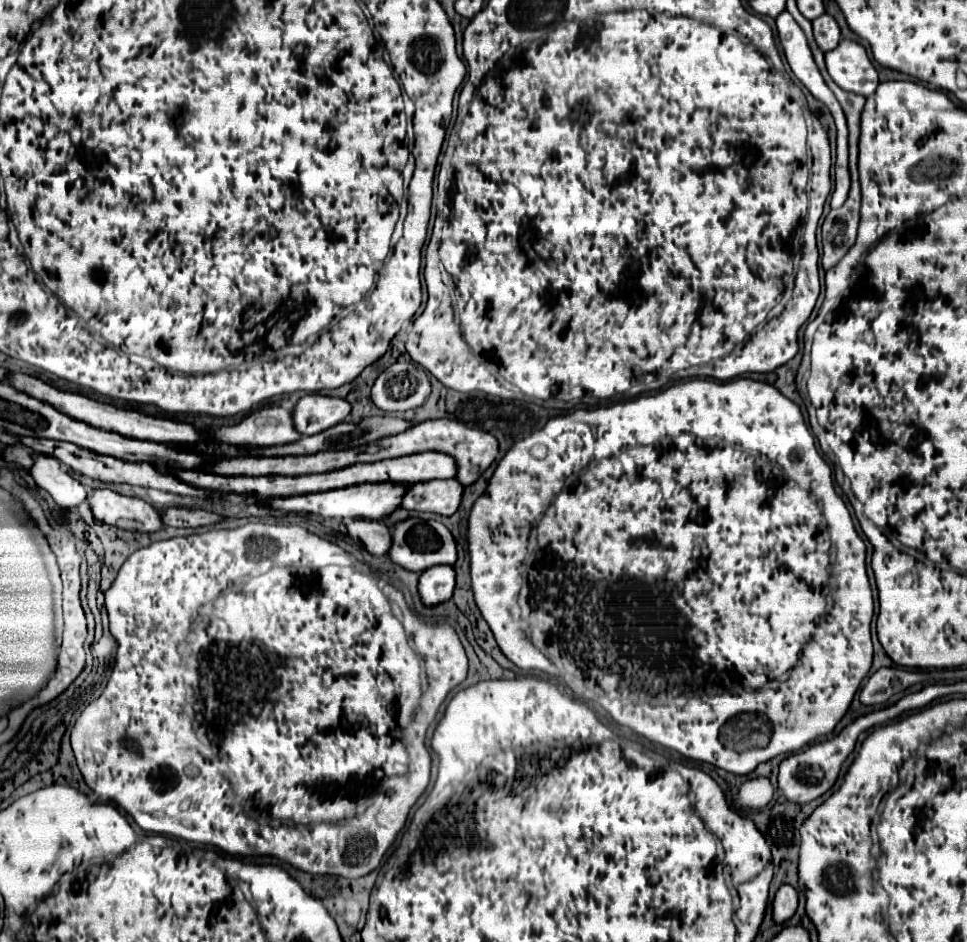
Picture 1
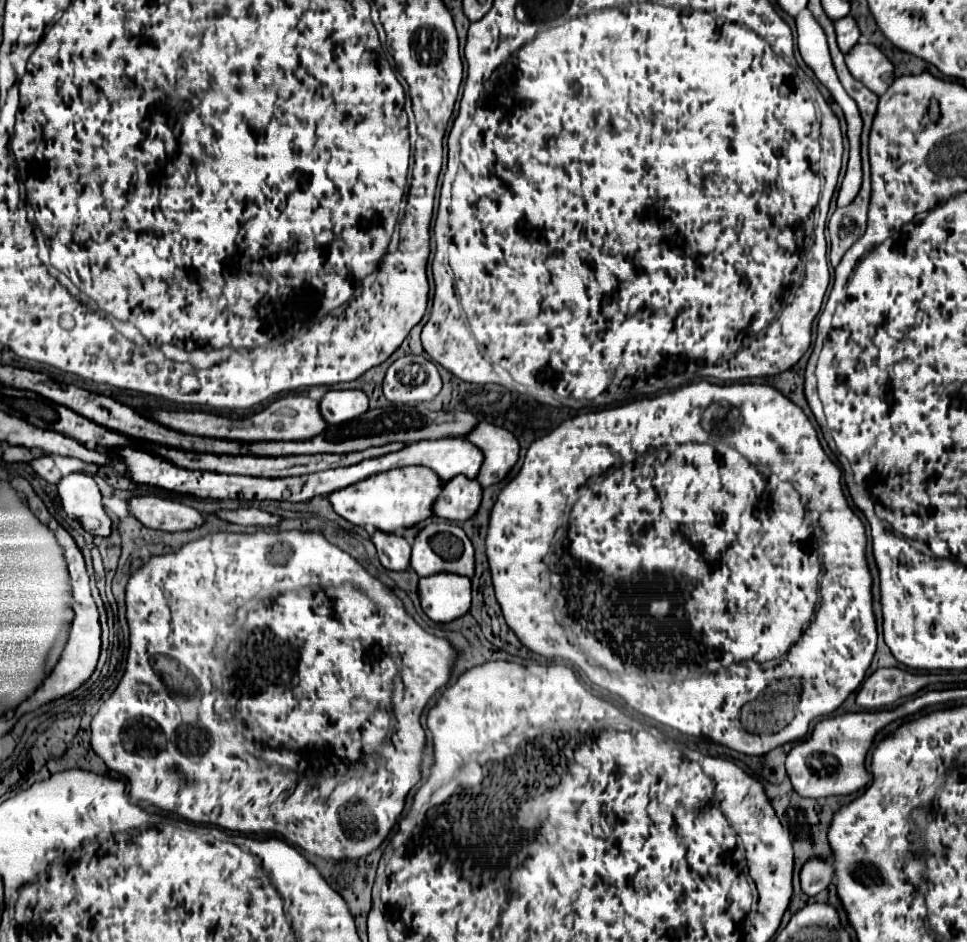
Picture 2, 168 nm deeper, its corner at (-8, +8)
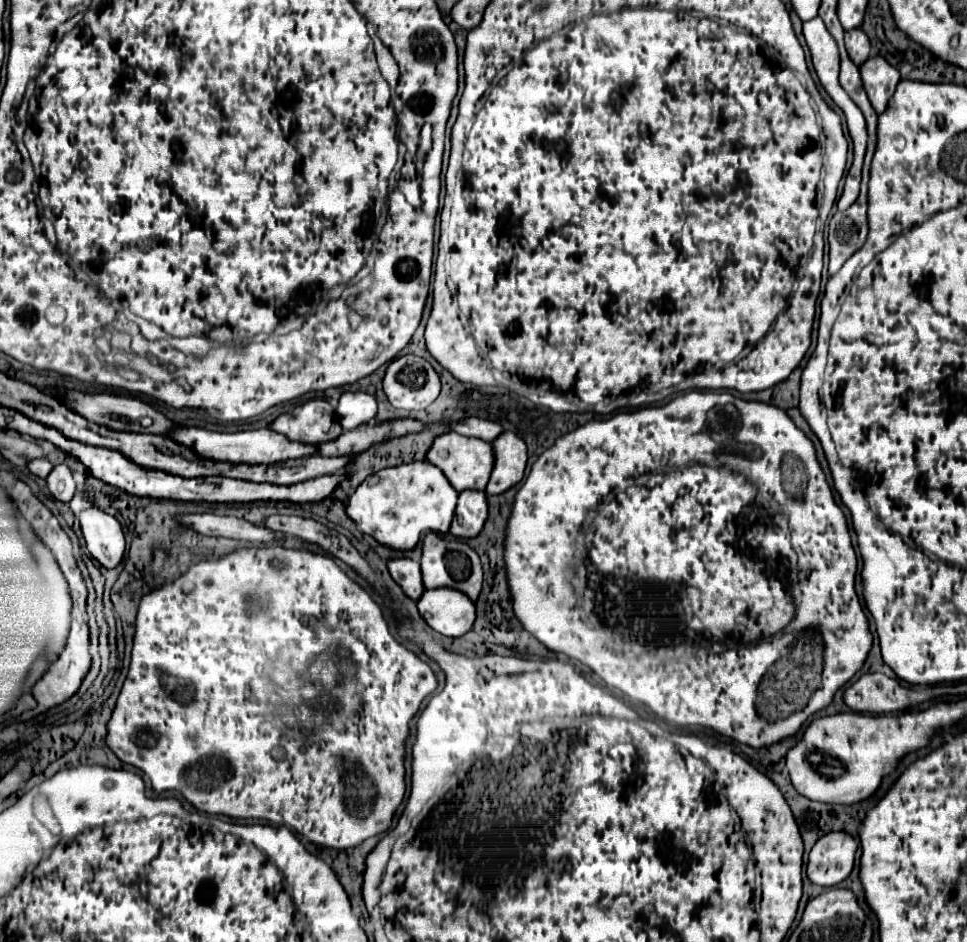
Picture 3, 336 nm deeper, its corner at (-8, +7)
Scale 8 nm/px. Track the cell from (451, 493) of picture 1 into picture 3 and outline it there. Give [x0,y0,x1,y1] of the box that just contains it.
[449,492,487,538]

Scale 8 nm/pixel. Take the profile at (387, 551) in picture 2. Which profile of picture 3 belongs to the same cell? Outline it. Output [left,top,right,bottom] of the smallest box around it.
[387,558,425,600]

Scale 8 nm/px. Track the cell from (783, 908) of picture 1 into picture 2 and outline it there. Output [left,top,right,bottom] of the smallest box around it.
[801,859,835,895]

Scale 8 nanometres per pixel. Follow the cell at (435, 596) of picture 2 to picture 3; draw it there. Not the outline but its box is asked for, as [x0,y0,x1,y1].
[417,588,475,636]

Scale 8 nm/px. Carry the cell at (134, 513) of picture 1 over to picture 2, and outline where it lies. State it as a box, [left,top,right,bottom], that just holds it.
[129,497,205,531]

